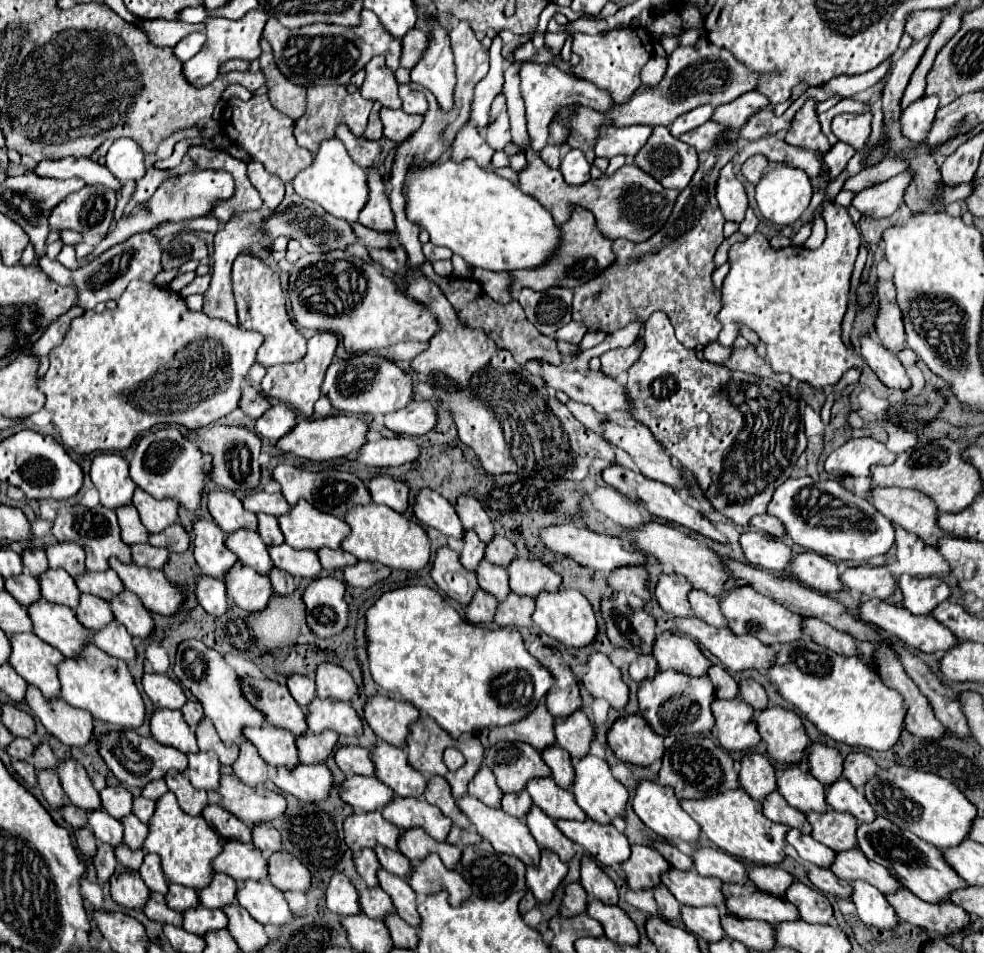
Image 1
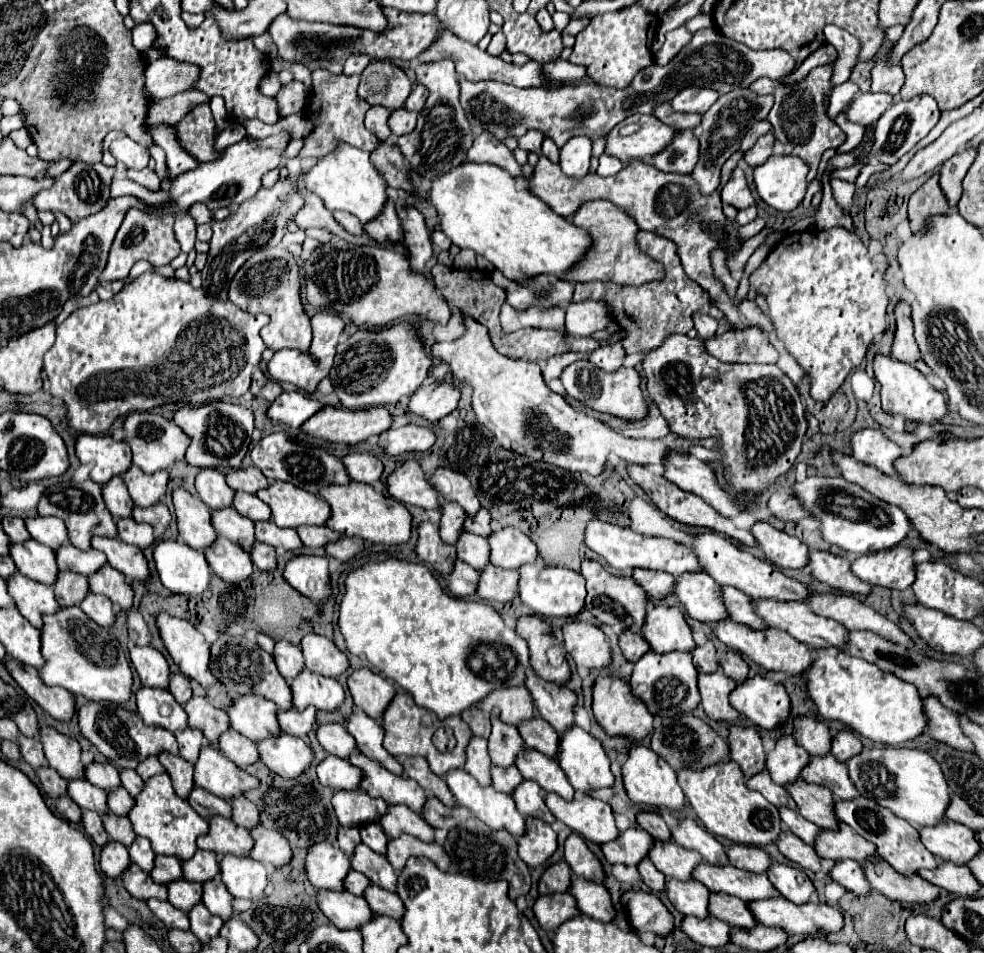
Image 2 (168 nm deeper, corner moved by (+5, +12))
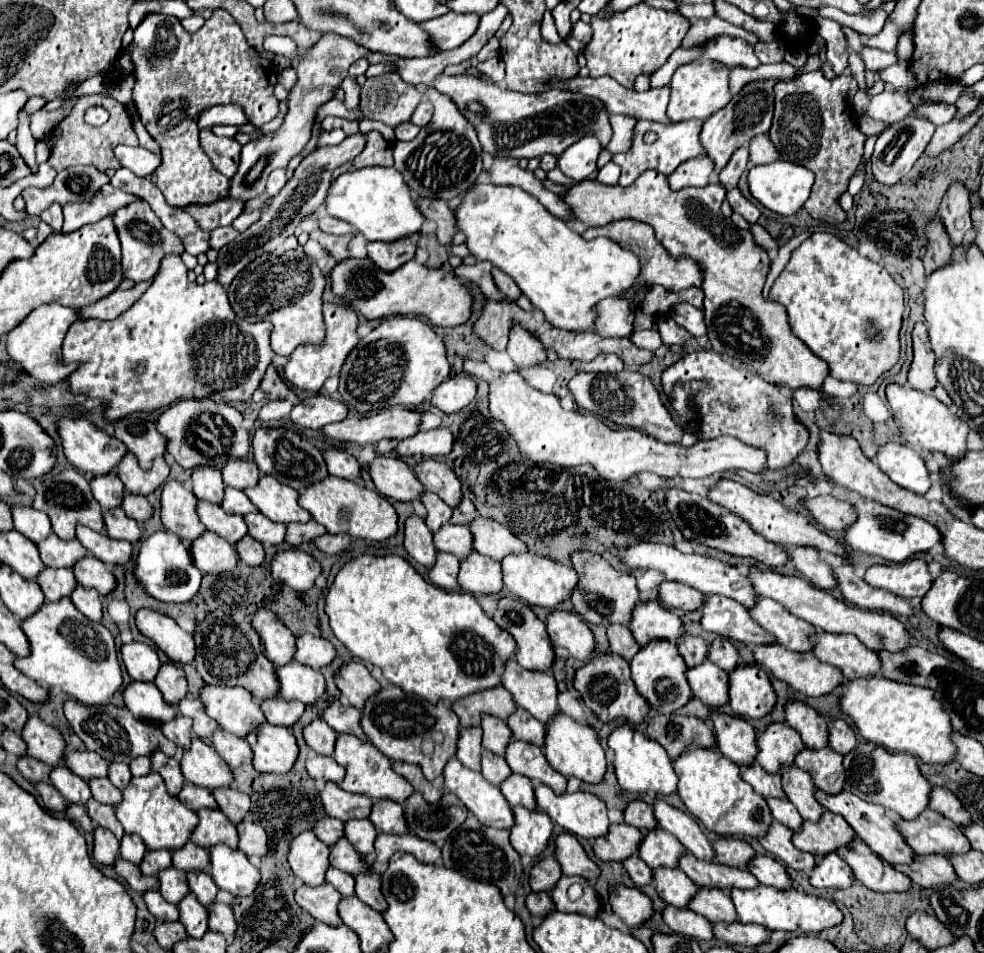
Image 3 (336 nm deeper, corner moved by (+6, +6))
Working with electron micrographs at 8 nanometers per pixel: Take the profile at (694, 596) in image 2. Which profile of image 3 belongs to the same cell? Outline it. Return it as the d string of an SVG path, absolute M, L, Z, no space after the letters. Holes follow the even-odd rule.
M705 596L705 606L701 612L701 628L705 632L715 632L719 636L755 646L775 642L775 636L753 622L749 610L731 598Z

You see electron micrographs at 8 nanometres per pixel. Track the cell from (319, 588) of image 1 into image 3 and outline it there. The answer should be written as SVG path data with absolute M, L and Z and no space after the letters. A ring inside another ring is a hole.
M291 548L291 550L279 550L275 556L273 556L273 562L271 562L271 574L277 582L281 584L287 584L291 586L293 590L299 590L299 592L305 592L309 590L313 584L315 584L315 578L321 574L321 566L319 562L307 554L305 550L301 548Z

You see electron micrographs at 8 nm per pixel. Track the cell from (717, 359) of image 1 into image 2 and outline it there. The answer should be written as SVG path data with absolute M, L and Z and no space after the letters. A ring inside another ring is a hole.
M698 314L698 316L694 316L694 328L696 328L700 340L708 340L708 338L716 338L718 322L714 318L710 318L710 316Z

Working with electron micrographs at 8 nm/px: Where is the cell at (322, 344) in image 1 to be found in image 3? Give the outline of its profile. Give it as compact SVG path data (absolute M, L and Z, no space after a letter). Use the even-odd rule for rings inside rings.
M327 302L323 306L325 314L325 326L327 326L327 336L321 344L315 346L299 346L293 354L289 364L285 366L285 380L297 388L303 388L307 392L319 392L323 382L329 376L335 376L341 372L341 366L349 352L357 346L359 336L357 336L357 312L341 302Z

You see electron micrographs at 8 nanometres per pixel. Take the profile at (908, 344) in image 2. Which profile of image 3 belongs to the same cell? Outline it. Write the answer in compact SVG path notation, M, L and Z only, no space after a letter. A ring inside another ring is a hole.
M923 322L915 324L913 328L913 364L909 370L909 386L921 392L931 392L939 382L935 376L935 352L931 348L929 336L927 336L927 326Z

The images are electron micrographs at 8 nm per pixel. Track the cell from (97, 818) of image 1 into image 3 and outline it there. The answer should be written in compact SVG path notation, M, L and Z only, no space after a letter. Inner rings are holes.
M55 766L49 774L49 782L67 798L67 802L77 802L77 804L85 804L91 794L89 794L89 786L83 778L79 778L77 774L73 774L67 766Z

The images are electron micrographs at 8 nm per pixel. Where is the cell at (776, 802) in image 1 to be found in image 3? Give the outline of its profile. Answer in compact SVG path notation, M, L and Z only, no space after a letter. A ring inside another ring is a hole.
M753 762L751 766L745 766L741 772L743 780L749 782L753 786L753 790L761 796L785 796L783 788L781 788L781 776L779 774L769 774L767 770L763 770L757 762Z

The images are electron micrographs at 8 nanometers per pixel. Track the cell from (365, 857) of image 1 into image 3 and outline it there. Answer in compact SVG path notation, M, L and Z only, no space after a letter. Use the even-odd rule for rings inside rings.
M323 816L315 822L313 832L321 842L331 846L331 842L335 842L337 838L343 836L343 822L337 818L331 818L331 816Z

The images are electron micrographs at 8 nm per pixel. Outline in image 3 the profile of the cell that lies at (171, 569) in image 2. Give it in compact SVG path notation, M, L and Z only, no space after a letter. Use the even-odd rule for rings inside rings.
M165 530L153 532L149 538L141 540L139 554L135 558L135 578L151 598L161 602L191 600L201 584L201 572L193 566L189 550L181 544L177 534L169 534Z

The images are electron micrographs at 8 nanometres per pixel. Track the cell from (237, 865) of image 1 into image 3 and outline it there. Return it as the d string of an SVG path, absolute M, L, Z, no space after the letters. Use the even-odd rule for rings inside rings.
M199 808L197 810L199 824L191 832L191 840L197 846L209 848L215 844L227 844L237 848L237 828L221 810L211 810L211 808Z

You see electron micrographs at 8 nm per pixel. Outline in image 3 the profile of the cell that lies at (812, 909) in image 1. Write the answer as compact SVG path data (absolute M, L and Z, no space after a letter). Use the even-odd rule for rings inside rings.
M753 856L747 864L747 870L757 878L759 884L775 886L775 888L791 888L791 880L787 876L787 870L781 862L773 860L771 856Z

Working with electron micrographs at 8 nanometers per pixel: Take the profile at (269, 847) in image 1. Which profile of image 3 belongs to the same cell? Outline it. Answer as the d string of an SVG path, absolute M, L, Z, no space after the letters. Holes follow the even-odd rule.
M215 788L211 792L213 792L217 806L225 812L225 816L233 824L241 822L243 816L249 812L249 796L247 794L233 790L233 788Z

